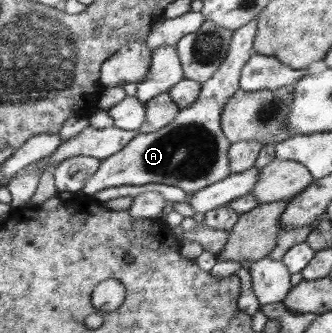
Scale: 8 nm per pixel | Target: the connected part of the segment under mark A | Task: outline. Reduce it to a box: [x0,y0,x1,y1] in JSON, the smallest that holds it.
[77,18,257,196]

